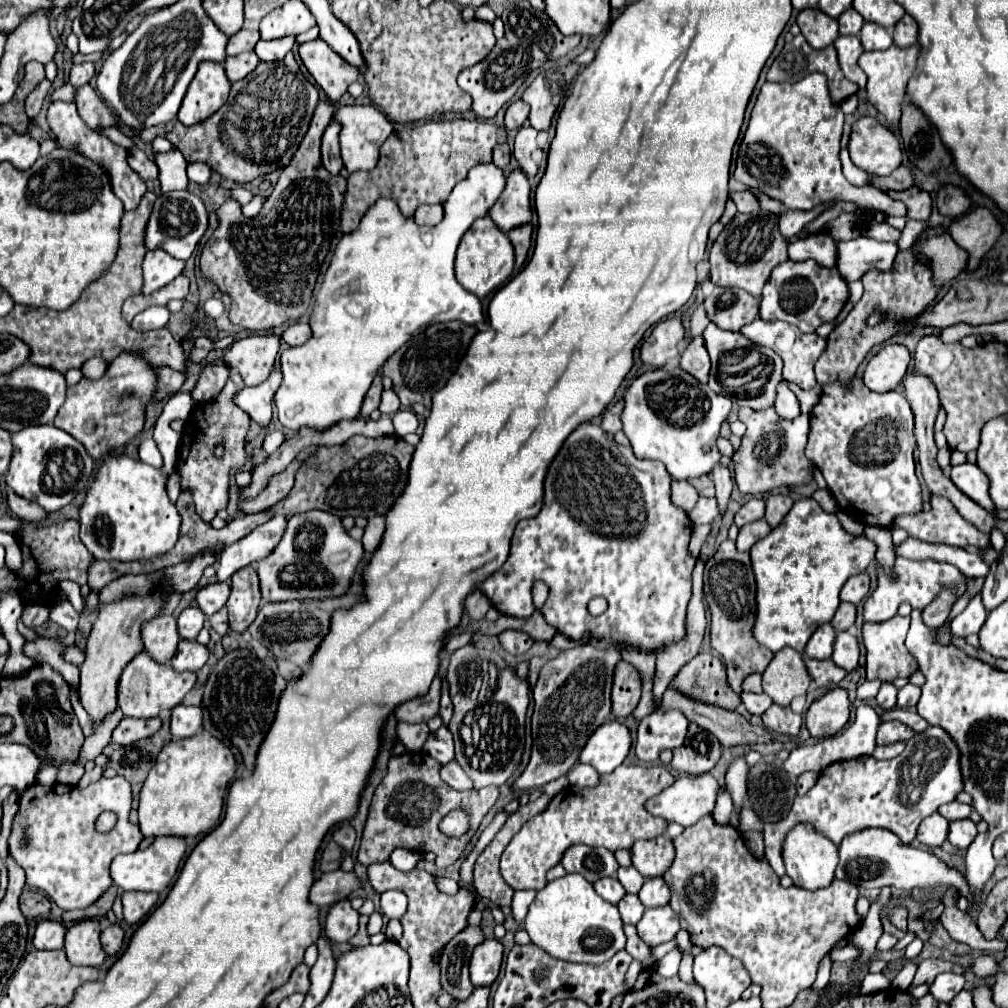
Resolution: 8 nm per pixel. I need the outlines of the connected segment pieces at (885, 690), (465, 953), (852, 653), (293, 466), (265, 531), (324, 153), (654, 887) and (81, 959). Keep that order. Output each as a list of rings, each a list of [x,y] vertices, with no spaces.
[[[885,682],[885,684],[881,686],[881,690],[879,690],[879,694],[875,696],[875,700],[877,700],[877,704],[879,704],[883,710],[895,708],[895,702],[897,702],[897,688],[895,688],[895,684]]]
[[[467,926],[443,950],[441,956],[441,986],[455,1000],[465,1000],[473,992],[469,980],[469,960],[473,948],[485,940],[479,926]]]
[[[839,632],[835,638],[835,646],[833,646],[833,662],[839,664],[843,670],[851,672],[857,668],[857,660],[859,660],[859,644],[855,640],[855,636],[851,636],[849,632]]]
[[[295,460],[295,462],[291,462],[287,468],[285,468],[285,472],[281,472],[281,474],[277,474],[277,476],[273,476],[271,478],[271,482],[267,484],[267,488],[257,496],[257,498],[253,498],[253,500],[241,500],[241,510],[245,512],[245,514],[257,514],[257,512],[263,512],[265,508],[271,508],[271,506],[275,506],[279,500],[283,500],[287,494],[289,494],[289,490],[293,488],[293,478],[295,478],[295,472],[299,470],[299,462]]]
[[[273,516],[269,522],[261,524],[245,538],[237,540],[231,546],[225,546],[215,562],[217,582],[229,580],[237,570],[269,556],[271,550],[279,544],[285,526],[287,526],[285,516]]]
[[[331,120],[331,124],[327,126],[325,134],[323,134],[323,140],[321,140],[321,160],[323,160],[323,166],[327,168],[327,172],[331,172],[333,176],[339,174],[339,170],[343,168],[343,162],[341,162],[341,156],[339,156],[339,122],[337,120]]]
[[[647,878],[643,888],[639,890],[639,900],[643,902],[645,908],[653,906],[665,906],[669,902],[669,886],[665,884],[663,878]]]
[[[81,920],[65,934],[65,952],[75,966],[101,966],[105,952],[99,944],[99,920]]]

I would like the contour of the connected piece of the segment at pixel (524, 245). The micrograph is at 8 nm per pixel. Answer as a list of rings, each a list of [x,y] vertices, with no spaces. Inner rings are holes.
[[[523,224],[519,228],[513,228],[507,236],[515,248],[515,264],[517,264],[517,268],[521,268],[527,260],[529,248],[531,248],[531,224]]]

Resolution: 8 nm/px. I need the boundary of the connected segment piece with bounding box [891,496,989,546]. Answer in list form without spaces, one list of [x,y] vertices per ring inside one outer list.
[[[931,496],[931,510],[919,512],[919,516],[901,516],[891,524],[893,528],[903,528],[909,536],[937,542],[937,544],[957,544],[957,546],[987,546],[989,534],[979,532],[971,522],[967,522],[955,506],[943,496]]]

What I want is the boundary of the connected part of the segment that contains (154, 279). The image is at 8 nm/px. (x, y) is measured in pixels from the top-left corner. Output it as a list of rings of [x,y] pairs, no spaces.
[[[153,250],[145,254],[143,260],[143,288],[141,292],[149,296],[151,292],[169,284],[175,276],[179,276],[185,268],[183,260],[175,260],[163,250]]]

